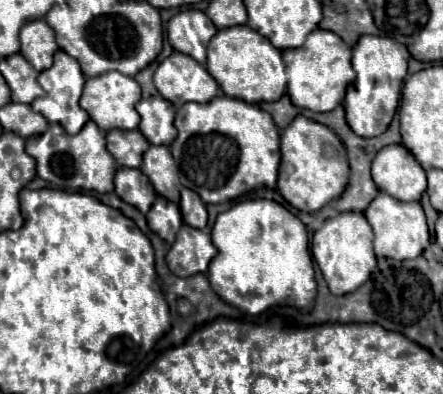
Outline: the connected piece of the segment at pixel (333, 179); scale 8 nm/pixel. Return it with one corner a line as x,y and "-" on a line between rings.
297,116
281,132
281,166
277,188
293,208
301,212
321,210
325,204
343,194
347,180
349,180
347,152
343,142
331,128
305,116

